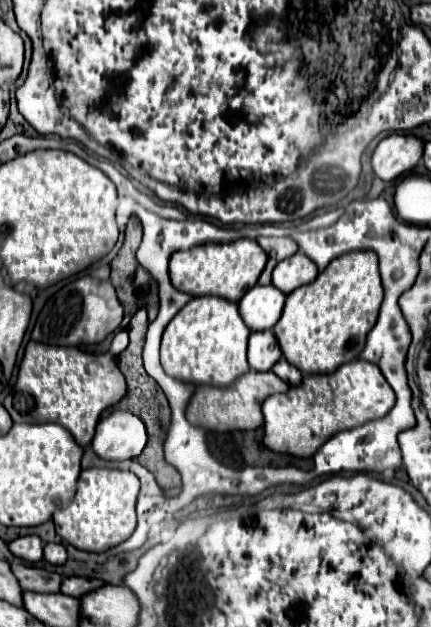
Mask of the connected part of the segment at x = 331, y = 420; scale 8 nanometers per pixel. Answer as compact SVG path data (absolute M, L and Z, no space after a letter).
M366 360L342 364L332 374L310 374L302 384L292 386L284 394L272 394L264 400L264 438L262 442L274 452L308 458L326 438L338 430L362 426L374 418L386 416L396 402L394 390L382 376L382 370Z

